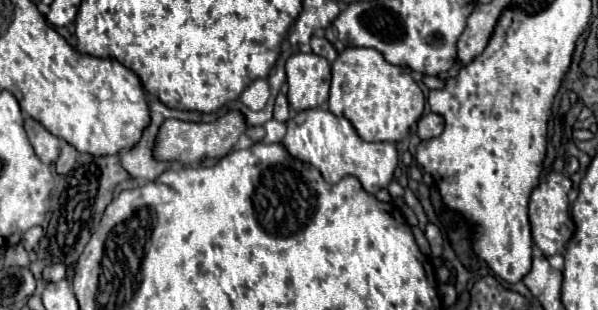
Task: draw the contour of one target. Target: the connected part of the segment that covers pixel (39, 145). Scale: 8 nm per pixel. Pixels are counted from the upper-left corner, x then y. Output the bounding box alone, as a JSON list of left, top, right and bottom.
[25,117,61,163]

